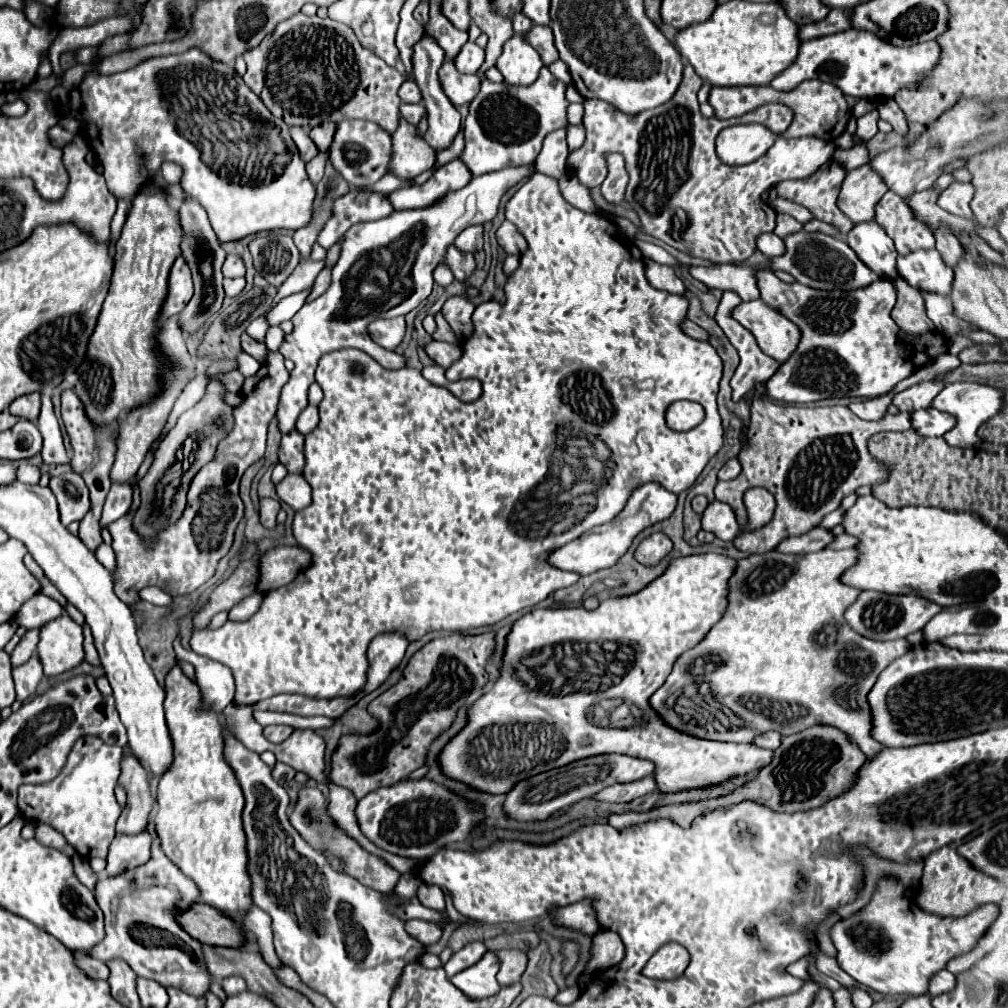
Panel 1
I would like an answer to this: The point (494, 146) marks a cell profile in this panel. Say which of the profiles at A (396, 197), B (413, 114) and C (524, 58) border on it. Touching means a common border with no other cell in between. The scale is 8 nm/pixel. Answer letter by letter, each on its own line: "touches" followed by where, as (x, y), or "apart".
A: touches (467, 166)
B: apart
C: touches (524, 85)

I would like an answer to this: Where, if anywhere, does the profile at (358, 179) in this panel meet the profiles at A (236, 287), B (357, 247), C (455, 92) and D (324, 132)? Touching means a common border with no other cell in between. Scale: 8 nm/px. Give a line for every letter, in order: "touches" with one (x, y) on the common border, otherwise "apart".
A: apart
B: apart
C: apart
D: touches (333, 136)

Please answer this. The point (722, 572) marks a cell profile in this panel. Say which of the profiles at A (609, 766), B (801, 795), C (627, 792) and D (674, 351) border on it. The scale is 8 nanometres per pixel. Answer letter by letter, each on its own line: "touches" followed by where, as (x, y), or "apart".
A: touches (582, 759)
B: touches (766, 765)
C: touches (655, 780)
D: touches (531, 608)

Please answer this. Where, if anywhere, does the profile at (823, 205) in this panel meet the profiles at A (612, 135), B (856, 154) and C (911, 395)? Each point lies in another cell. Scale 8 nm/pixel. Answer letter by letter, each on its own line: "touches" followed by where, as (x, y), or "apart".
A: touches (806, 177)
B: touches (840, 163)
C: apart

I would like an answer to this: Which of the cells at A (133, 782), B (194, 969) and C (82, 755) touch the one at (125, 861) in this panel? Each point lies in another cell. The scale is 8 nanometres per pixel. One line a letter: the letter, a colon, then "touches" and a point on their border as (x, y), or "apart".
A: touches (130, 833)
B: touches (138, 865)
C: touches (109, 845)

